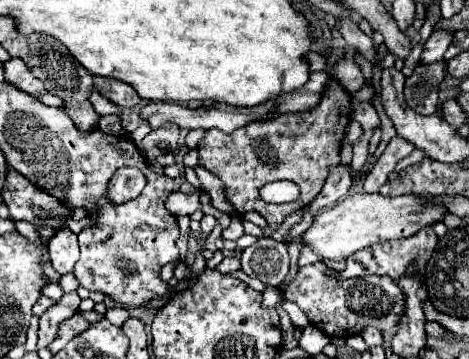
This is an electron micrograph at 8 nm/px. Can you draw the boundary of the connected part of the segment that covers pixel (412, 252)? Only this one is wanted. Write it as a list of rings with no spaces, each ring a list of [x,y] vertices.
[[[422,228],[418,230],[418,234],[414,234],[414,238],[398,238],[394,242],[382,242],[382,246],[374,246],[374,248],[364,248],[358,254],[352,254],[346,262],[346,270],[336,272],[330,270],[330,274],[338,276],[338,278],[354,278],[354,276],[364,276],[364,274],[386,274],[394,280],[398,280],[400,276],[404,276],[406,266],[410,262],[416,262],[420,266],[420,276],[424,274],[424,264],[430,258],[430,254],[434,252],[438,242],[438,236],[434,234],[432,228]]]

